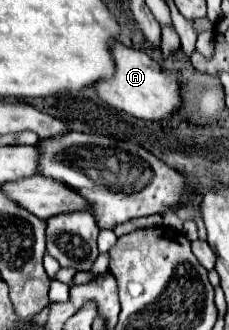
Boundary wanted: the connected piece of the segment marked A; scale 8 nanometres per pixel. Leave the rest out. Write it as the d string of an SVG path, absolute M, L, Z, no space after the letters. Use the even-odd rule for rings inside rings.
M118 41L110 43L110 55L114 61L114 73L108 79L100 79L92 85L96 95L106 101L110 107L128 113L138 119L164 119L180 107L178 81L174 75L160 69L144 51L130 49Z

